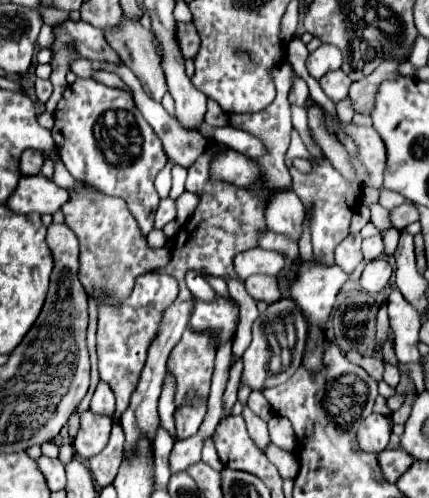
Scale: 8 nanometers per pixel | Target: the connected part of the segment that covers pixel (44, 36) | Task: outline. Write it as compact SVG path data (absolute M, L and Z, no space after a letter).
M43 24L39 33L37 43L40 48L49 48L55 39L54 30L51 26Z

